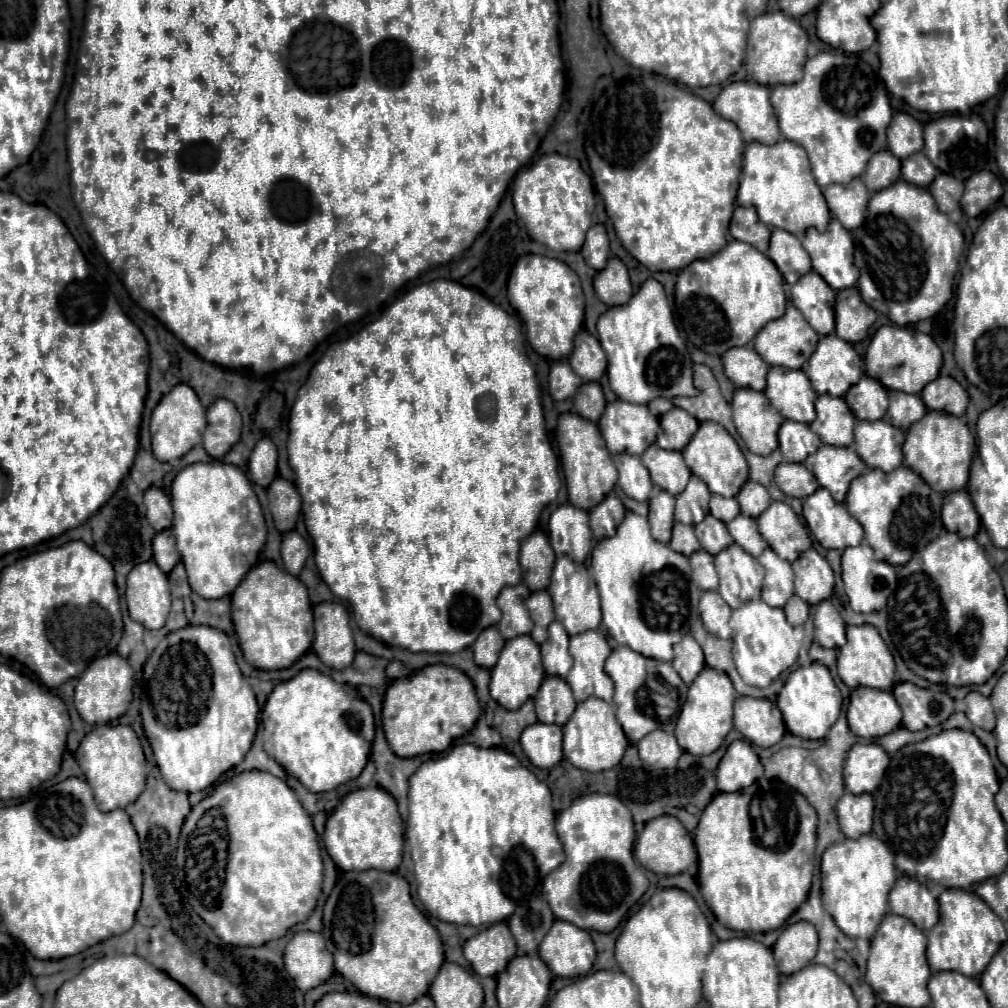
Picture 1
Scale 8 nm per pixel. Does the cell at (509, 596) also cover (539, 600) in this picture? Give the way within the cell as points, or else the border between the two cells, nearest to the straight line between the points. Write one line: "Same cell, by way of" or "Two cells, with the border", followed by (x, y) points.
Two cells, with the border (530, 634), (533, 629), (533, 621), (529, 616), (528, 609), (525, 608), (525, 602), (531, 595), (531, 592)

